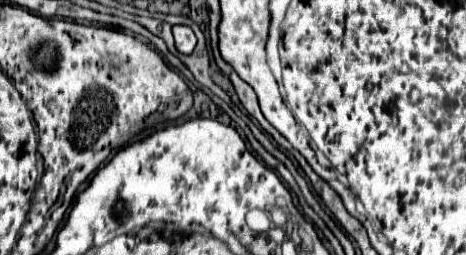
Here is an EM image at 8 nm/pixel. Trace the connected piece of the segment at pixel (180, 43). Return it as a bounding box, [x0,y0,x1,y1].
[173,25,195,55]

